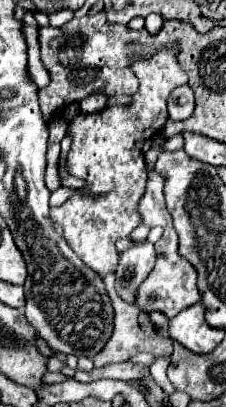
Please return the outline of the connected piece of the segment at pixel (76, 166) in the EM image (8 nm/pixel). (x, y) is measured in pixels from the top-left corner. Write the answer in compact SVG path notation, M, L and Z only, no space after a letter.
M161 48L151 58L131 58L131 70L139 80L139 88L131 94L129 104L113 104L93 114L79 112L67 126L67 134L71 136L69 172L75 178L87 180L87 190L91 190L97 198L89 198L81 204L81 208L77 208L75 196L63 206L51 210L51 220L63 228L63 236L71 250L101 278L115 272L119 264L119 250L115 248L115 242L129 236L129 232L141 224L137 202L145 192L147 169L144 153L139 150L136 140L161 134L169 118L169 94L177 86L187 84L187 76L177 64L177 50L173 48Z

